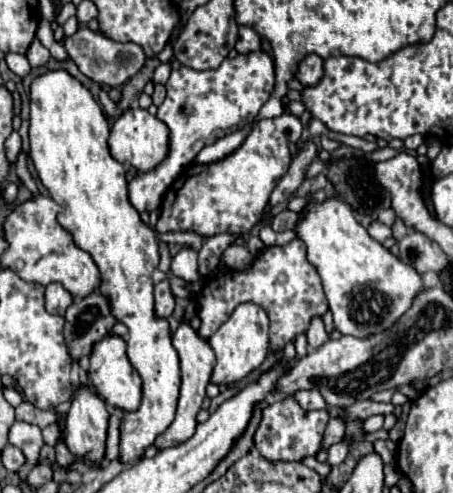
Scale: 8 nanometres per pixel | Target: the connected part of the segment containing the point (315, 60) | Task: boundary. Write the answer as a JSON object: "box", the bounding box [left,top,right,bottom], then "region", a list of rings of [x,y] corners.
{"box":[296,55,324,85],"region":[[[306,55],[306,59],[302,59],[302,63],[298,63],[296,69],[296,79],[304,85],[316,85],[322,79],[322,63],[324,59],[318,55]]]}

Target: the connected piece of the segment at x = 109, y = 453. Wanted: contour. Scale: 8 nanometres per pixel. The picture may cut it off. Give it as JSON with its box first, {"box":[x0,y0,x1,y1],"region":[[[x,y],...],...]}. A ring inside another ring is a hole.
{"box":[106,417,120,461],"region":[[[112,417],[110,429],[108,429],[108,441],[106,441],[106,459],[114,461],[120,453],[120,435],[118,435],[118,421]]]}

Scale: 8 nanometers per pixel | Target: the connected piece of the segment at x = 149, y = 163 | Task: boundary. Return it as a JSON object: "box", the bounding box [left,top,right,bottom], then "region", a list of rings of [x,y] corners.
{"box":[108,107,168,171],"region":[[[130,107],[114,121],[110,129],[108,147],[116,161],[128,163],[138,171],[150,171],[168,155],[168,127],[158,117],[150,115],[146,109]]]}

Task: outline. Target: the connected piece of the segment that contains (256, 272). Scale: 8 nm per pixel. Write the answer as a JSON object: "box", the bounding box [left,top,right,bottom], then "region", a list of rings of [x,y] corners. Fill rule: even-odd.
{"box":[198,239,328,349],"region":[[[300,239],[290,241],[284,247],[268,247],[256,255],[254,263],[246,271],[226,271],[210,279],[198,297],[198,335],[210,339],[214,331],[230,317],[238,303],[252,301],[266,309],[270,317],[270,347],[284,349],[288,341],[294,341],[298,333],[304,333],[314,315],[324,315],[328,301],[322,291],[318,271],[306,261],[306,245]]]}

